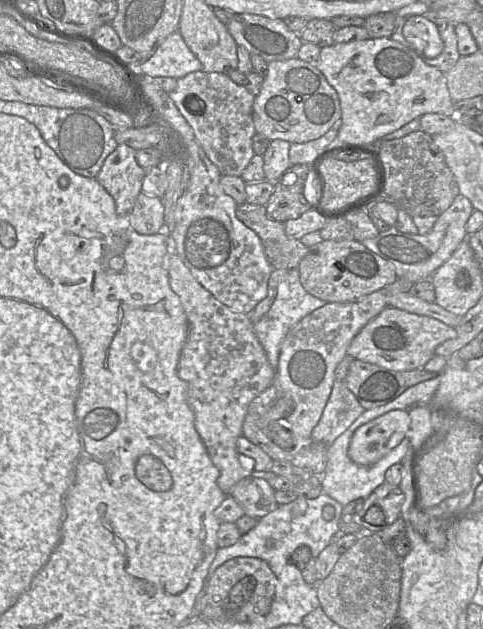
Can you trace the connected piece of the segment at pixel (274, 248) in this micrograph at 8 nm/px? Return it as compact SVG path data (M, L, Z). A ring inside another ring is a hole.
M238 204L236 216L261 239L266 258L273 269L298 268L309 247L287 236L284 222L268 217L266 205Z

